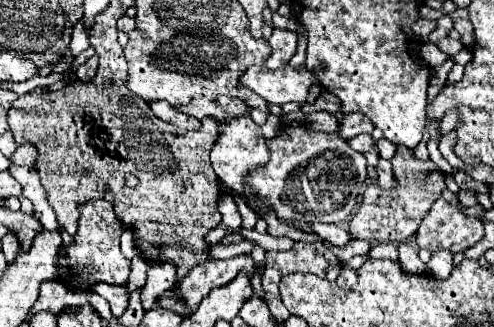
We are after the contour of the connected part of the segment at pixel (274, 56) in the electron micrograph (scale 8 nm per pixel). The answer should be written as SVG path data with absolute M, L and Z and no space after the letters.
M273 29L273 35L269 37L271 45L271 55L267 57L265 65L267 69L279 69L289 63L289 59L297 51L297 33L293 31L283 31L283 29Z

